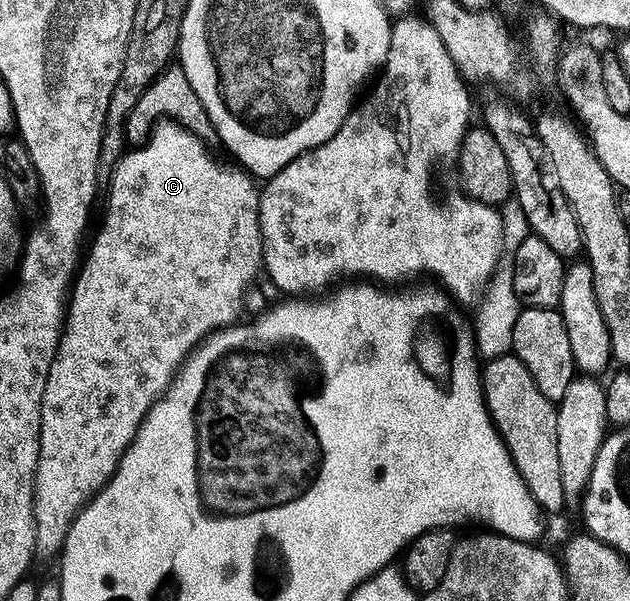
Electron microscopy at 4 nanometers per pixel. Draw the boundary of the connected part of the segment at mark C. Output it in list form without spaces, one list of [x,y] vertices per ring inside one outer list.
[[[163,120],[160,124],[157,124],[151,132],[149,140],[145,145],[139,145],[126,151],[119,158],[116,165],[113,166],[112,172],[114,174],[110,177],[110,194],[106,197],[106,214],[102,217],[102,226],[98,229],[98,234],[94,237],[94,242],[89,242],[88,252],[85,254],[84,262],[81,264],[80,270],[76,275],[76,280],[72,286],[72,292],[68,298],[68,312],[64,322],[64,328],[62,331],[62,337],[58,341],[58,350],[56,355],[52,359],[52,367],[48,371],[48,383],[44,387],[44,399],[42,400],[42,410],[40,411],[40,459],[36,465],[36,479],[34,480],[34,522],[36,523],[36,543],[34,544],[35,554],[39,558],[41,557],[54,557],[57,558],[62,552],[62,548],[66,546],[66,536],[70,530],[70,525],[78,518],[78,513],[86,505],[87,501],[94,496],[95,493],[99,493],[106,484],[110,482],[110,476],[117,471],[119,463],[122,461],[122,457],[126,454],[126,448],[134,442],[134,436],[138,433],[138,428],[142,426],[142,420],[148,415],[154,404],[165,397],[167,389],[178,376],[178,370],[182,368],[182,364],[186,362],[186,358],[210,336],[211,333],[215,333],[217,329],[226,329],[230,325],[235,324],[239,320],[238,317],[242,313],[242,307],[247,304],[247,294],[251,292],[253,282],[257,279],[258,273],[263,272],[264,266],[262,263],[262,228],[260,227],[260,219],[258,218],[258,194],[260,192],[259,186],[256,184],[255,178],[251,174],[247,173],[245,169],[239,167],[237,164],[229,163],[225,165],[222,161],[217,161],[216,158],[210,154],[211,146],[202,138],[198,137],[192,131],[188,131],[182,125],[176,125],[173,121]]]

